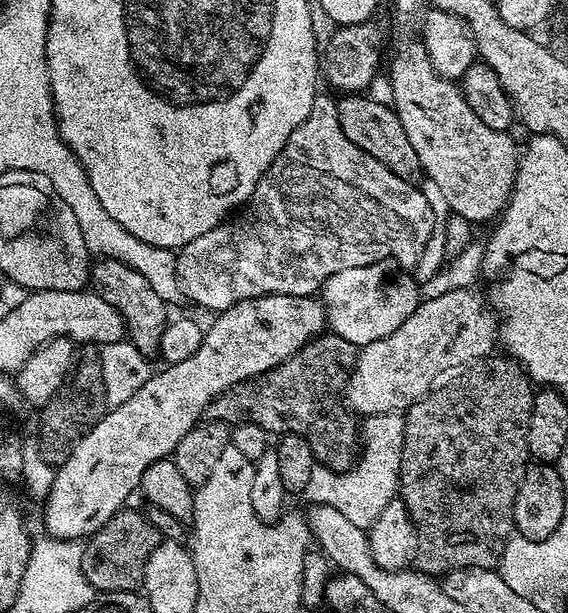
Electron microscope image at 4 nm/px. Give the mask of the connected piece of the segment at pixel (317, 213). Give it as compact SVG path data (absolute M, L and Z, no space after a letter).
M320 92L314 104L310 104L310 116L294 128L290 140L286 140L280 155L272 161L262 180L258 180L243 209L231 220L219 222L210 232L202 232L202 236L187 242L179 251L176 274L187 297L189 294L197 298L212 312L228 310L242 300L267 294L307 298L315 295L331 274L346 268L389 260L401 268L414 267L434 224L435 214L419 185L394 176L386 164L374 160L374 156L362 152L358 144L348 139L338 124L336 98Z

